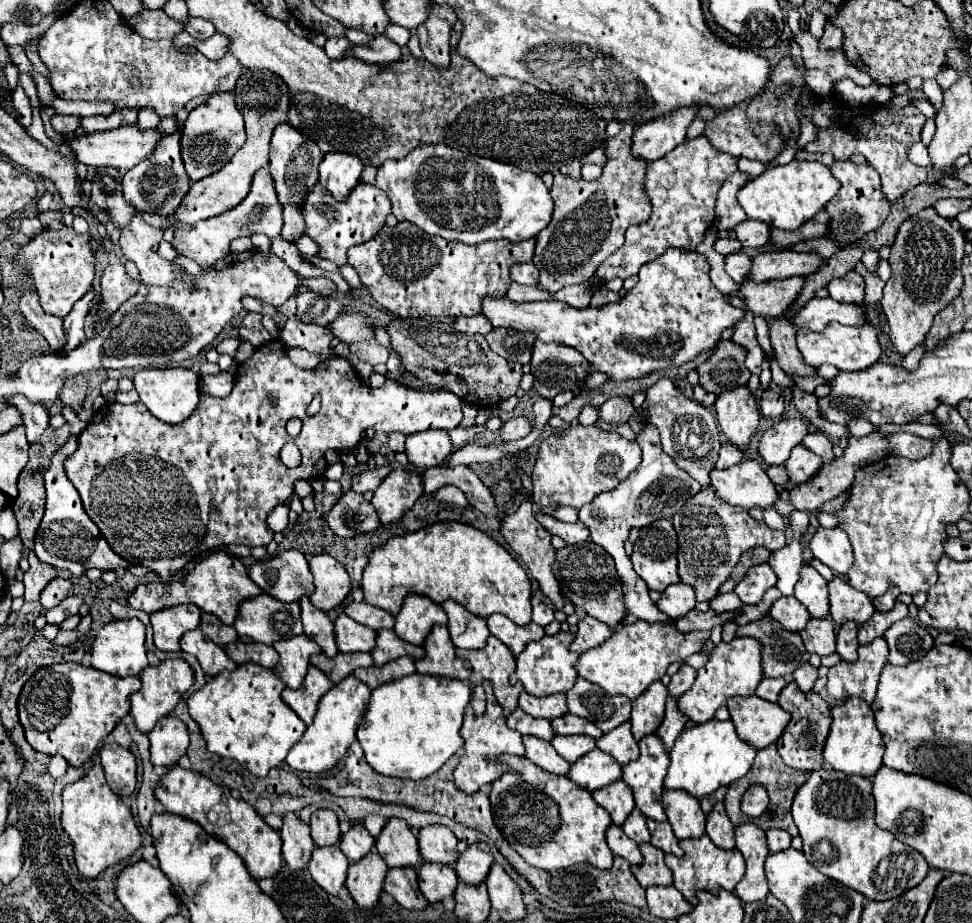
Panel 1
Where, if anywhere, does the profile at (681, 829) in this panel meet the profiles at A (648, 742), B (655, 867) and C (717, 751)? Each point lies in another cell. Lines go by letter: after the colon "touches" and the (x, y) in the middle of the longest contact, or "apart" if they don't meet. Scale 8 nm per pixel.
A: touches (662, 805)
B: apart
C: touches (684, 791)

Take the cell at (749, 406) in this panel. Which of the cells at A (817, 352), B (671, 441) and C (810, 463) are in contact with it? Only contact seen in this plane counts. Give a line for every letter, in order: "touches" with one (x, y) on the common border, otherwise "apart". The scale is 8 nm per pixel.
A: apart
B: touches (717, 425)
C: apart

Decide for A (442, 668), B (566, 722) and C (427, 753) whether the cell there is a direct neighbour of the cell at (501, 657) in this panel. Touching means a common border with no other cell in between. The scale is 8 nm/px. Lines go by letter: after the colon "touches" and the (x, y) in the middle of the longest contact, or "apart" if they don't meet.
A: touches (467, 662)
B: apart
C: touches (471, 693)

